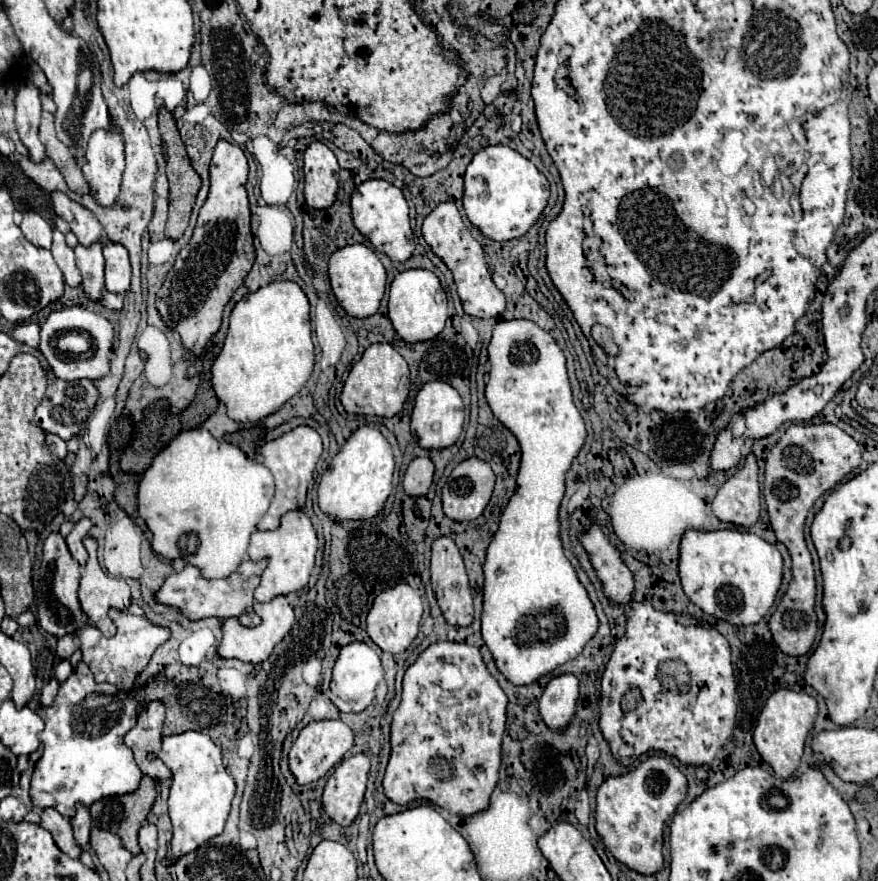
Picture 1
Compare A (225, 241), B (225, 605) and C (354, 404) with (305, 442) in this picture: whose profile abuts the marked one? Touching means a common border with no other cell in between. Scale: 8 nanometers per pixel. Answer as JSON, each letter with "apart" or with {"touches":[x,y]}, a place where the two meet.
{"A":"apart","B":"apart","C":"apart"}

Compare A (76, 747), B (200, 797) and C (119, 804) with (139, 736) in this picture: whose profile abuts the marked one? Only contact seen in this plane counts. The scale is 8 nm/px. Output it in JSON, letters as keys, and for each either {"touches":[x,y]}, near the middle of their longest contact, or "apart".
{"A":{"touches":[130,747]},"B":{"touches":[162,760]},"C":{"touches":[151,777]}}

